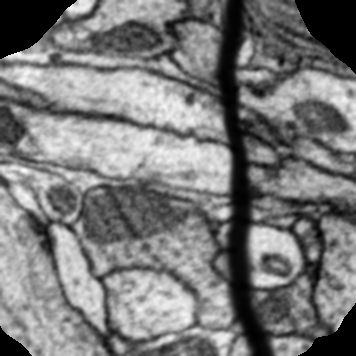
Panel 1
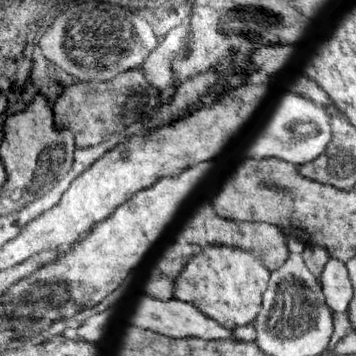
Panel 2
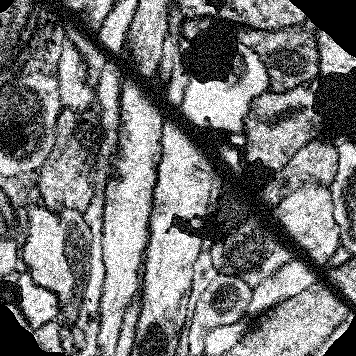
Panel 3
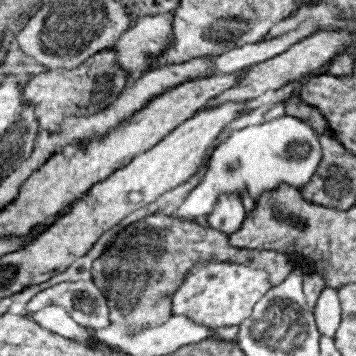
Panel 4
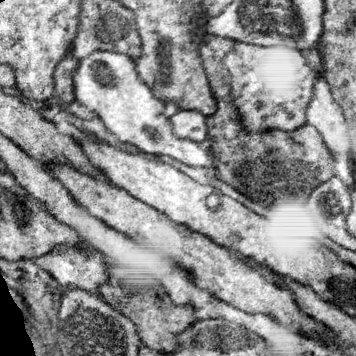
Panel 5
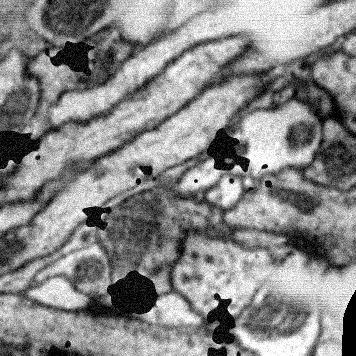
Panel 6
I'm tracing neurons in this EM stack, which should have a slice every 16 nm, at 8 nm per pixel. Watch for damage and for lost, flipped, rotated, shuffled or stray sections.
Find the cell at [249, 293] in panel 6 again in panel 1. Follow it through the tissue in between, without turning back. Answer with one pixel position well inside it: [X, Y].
[147, 304]

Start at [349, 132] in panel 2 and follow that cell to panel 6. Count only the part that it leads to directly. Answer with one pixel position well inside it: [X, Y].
[343, 159]

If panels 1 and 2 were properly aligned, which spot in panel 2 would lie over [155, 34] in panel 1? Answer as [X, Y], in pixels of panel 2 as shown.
[56, 146]

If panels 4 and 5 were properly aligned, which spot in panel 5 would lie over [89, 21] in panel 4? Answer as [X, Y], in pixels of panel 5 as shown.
[85, 326]

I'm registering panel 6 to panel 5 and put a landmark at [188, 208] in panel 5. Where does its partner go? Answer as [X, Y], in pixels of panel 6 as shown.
[147, 150]

